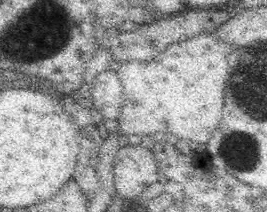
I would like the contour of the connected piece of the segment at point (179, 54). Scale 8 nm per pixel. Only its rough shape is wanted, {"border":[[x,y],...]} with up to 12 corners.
{"border":[[216,30],[115,66],[118,136],[218,128],[234,47]]}

